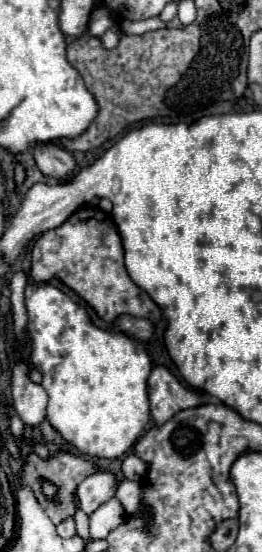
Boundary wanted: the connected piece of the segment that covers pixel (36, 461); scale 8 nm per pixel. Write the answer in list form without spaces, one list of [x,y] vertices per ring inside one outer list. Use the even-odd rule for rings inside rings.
[[[66,450],[58,452],[56,456],[44,458],[44,460],[42,460],[38,454],[32,452],[32,454],[28,454],[26,460],[24,460],[24,466],[22,466],[22,472],[20,472],[20,484],[26,486],[26,488],[30,488],[30,490],[34,492],[38,504],[42,506],[42,510],[50,516],[50,520],[52,520],[54,524],[60,524],[62,520],[72,518],[72,516],[76,514],[76,502],[74,502],[74,498],[76,498],[76,488],[78,488],[78,484],[80,484],[86,476],[96,474],[96,472],[98,472],[98,466],[96,466],[92,460],[84,460],[82,456],[76,456],[76,454],[66,452]],[[38,476],[56,482],[56,486],[60,488],[60,490],[58,490],[58,500],[60,500],[60,504],[52,504],[52,502],[48,502],[48,500],[42,496],[40,486],[38,486],[38,482],[36,482]]]

